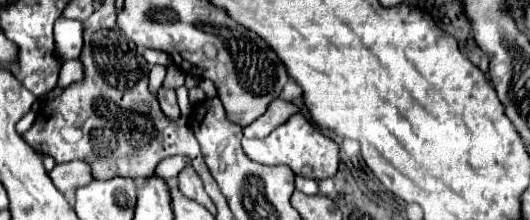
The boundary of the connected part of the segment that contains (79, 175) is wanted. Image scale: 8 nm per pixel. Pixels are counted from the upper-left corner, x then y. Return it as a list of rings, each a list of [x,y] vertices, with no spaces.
[[[69,161],[63,165],[55,165],[55,169],[49,173],[49,177],[53,179],[55,187],[61,193],[75,191],[93,181],[91,167],[89,167],[89,163],[83,163],[83,161]]]

